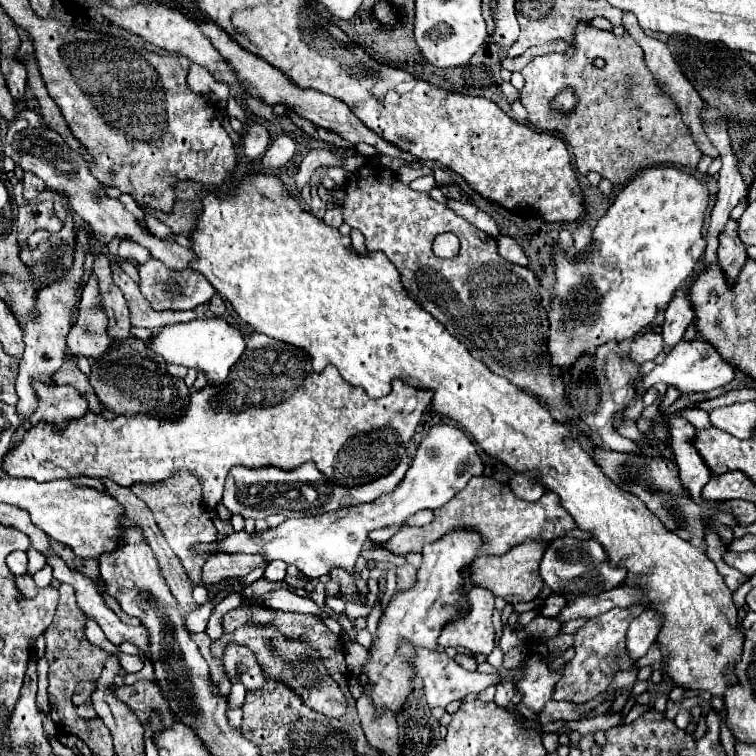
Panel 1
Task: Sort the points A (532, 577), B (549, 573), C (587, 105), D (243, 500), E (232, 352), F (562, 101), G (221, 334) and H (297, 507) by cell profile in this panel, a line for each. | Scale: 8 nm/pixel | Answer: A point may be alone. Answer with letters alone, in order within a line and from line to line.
A
B
C
D H
E G
F

